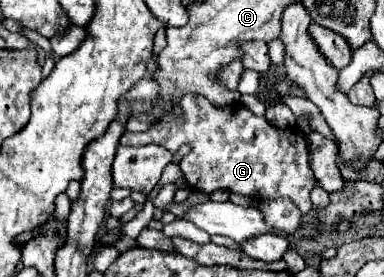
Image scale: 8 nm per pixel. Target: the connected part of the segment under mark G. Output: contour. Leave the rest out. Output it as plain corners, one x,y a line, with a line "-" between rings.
194,94
184,96
180,106
182,106
182,112
184,112
180,118
166,116
166,120
162,120
158,126
148,128
146,132
124,134
120,138
120,144
122,146
158,144
158,146
164,146
170,152
176,152
176,148
180,148
182,144
190,144
192,150
190,150
188,156
182,156
180,170
184,172
184,178
188,180
192,190
206,192
206,194
212,194
214,190
228,190
228,192
234,192
234,194
242,194
242,196
250,196
250,198
262,198
262,200
290,198
300,208
302,214
312,210
310,192
316,188
316,178
310,170
308,144
306,144
306,136
304,136
302,130
298,130
296,126
278,128
278,126
268,124
268,120
264,116
256,116
244,106
218,108
212,102
208,102
206,98
194,96

